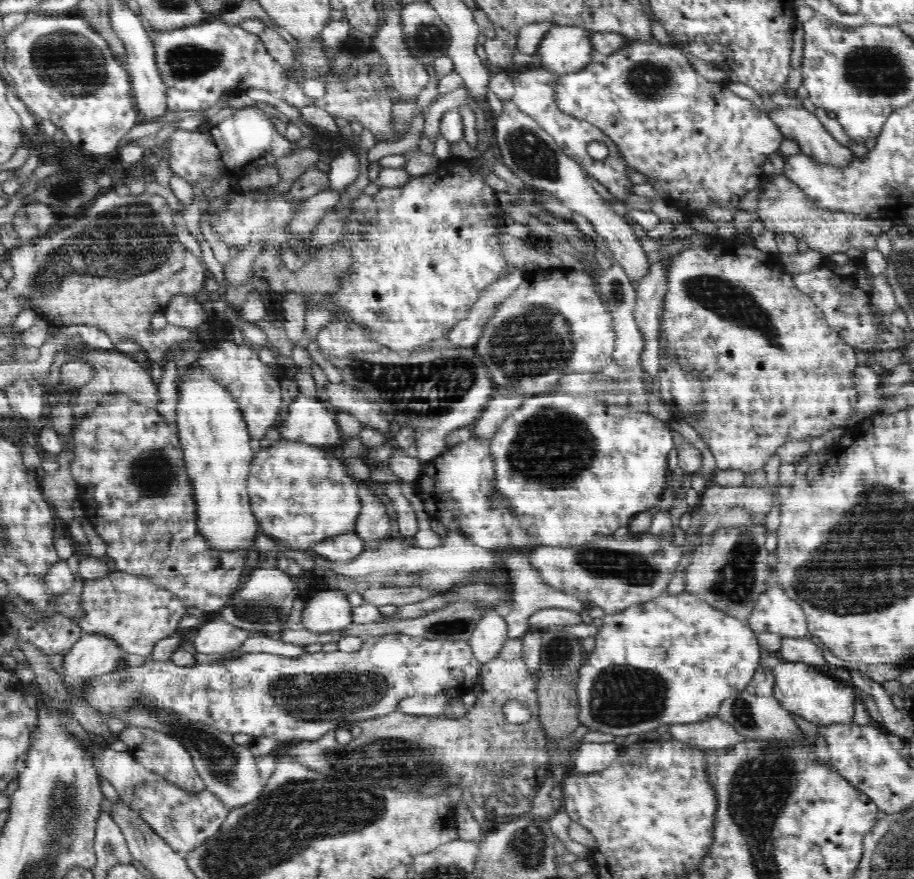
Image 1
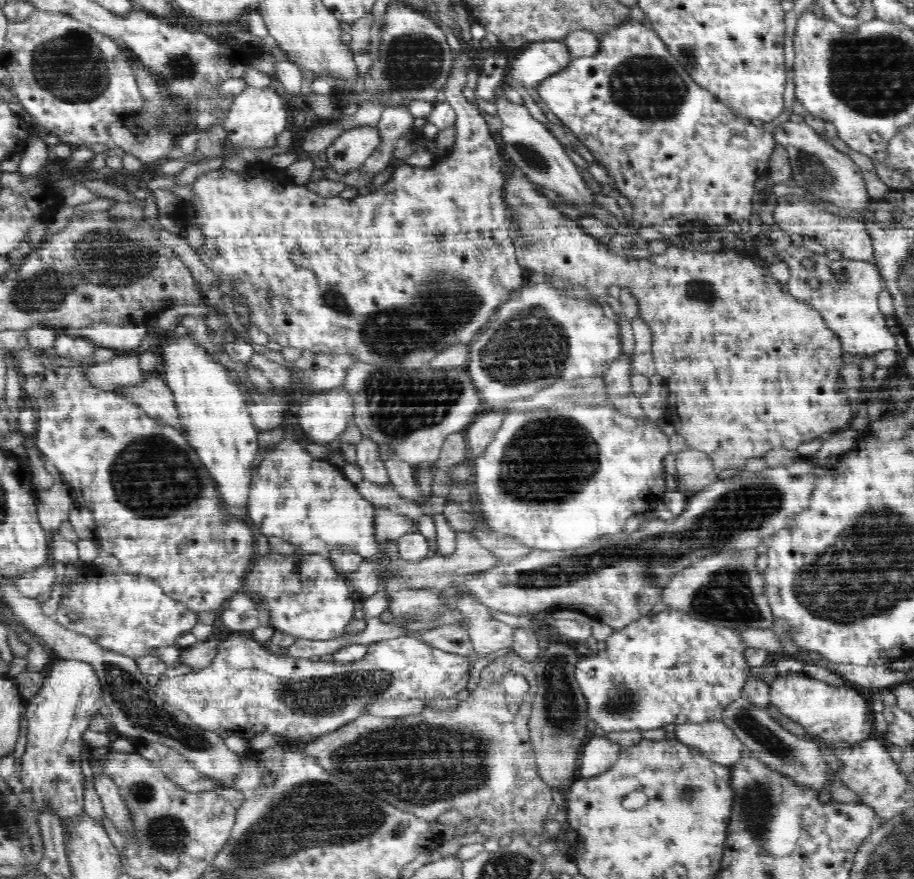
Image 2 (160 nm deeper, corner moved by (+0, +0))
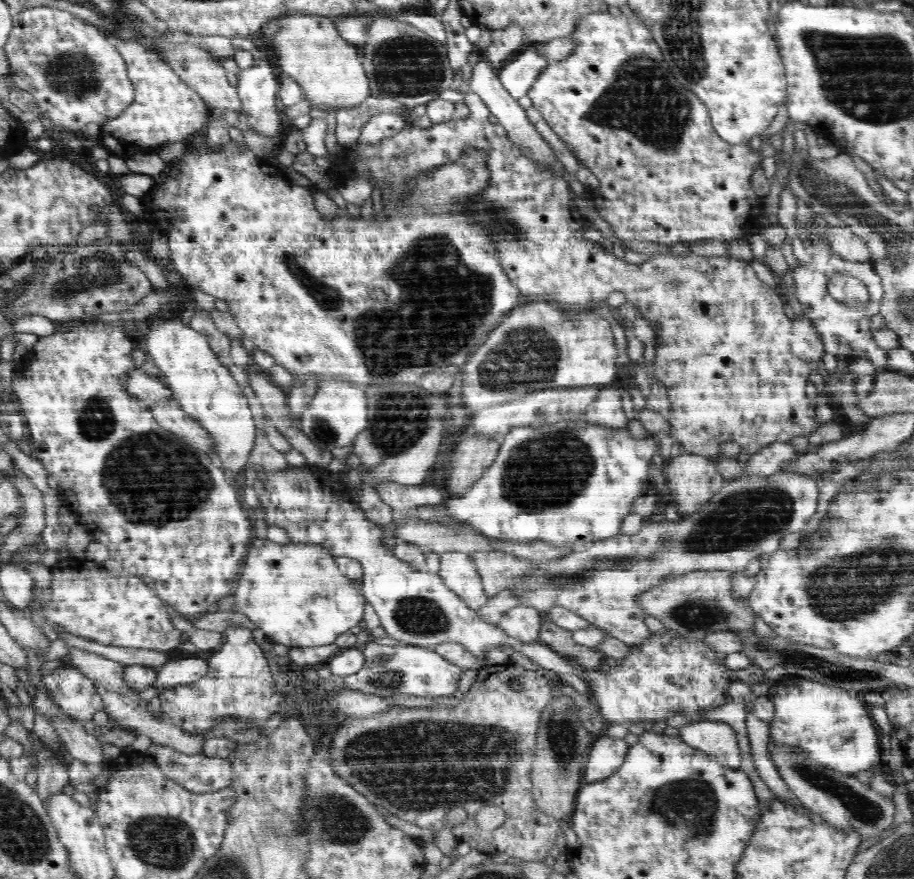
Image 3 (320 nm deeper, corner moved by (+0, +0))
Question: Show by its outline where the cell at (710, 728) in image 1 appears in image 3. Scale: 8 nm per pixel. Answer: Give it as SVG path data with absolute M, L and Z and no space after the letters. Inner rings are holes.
M700 720L679 728L679 736L691 747L714 757L718 764L730 769L740 769L742 755L736 731L725 722Z

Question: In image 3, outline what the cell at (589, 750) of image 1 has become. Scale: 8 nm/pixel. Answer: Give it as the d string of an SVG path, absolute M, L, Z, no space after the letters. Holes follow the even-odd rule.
M606 734L595 738L588 756L588 767L583 780L592 784L612 776L625 762L630 746L624 739L615 739Z

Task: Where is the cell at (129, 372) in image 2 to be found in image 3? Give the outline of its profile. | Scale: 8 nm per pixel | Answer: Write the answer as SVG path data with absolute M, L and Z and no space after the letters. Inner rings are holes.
M141 369L132 370L126 378L126 391L136 395L142 399L149 407L158 404L158 402L166 402L173 400L172 391L164 387L161 381L149 374L144 373Z

